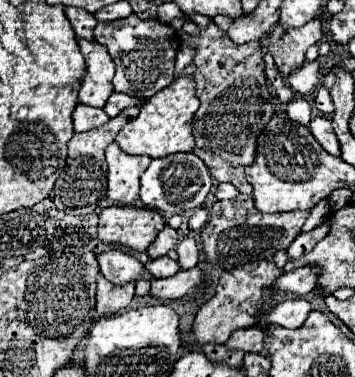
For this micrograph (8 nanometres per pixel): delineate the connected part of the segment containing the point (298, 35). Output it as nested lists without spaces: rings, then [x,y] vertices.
[[[320,19],[310,21],[300,29],[280,29],[280,25],[276,25],[276,29],[272,29],[272,33],[268,35],[268,51],[272,53],[280,75],[290,75],[300,69],[304,63],[304,53],[320,39]]]

